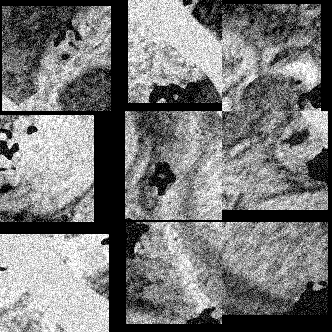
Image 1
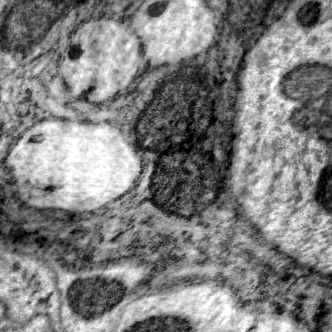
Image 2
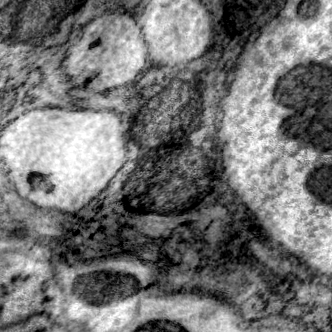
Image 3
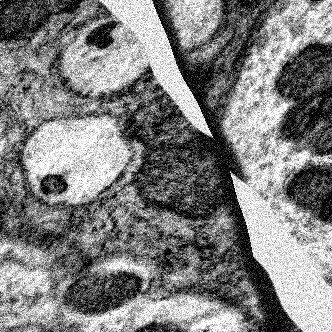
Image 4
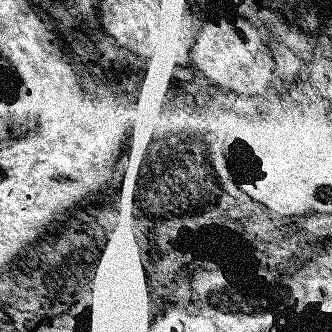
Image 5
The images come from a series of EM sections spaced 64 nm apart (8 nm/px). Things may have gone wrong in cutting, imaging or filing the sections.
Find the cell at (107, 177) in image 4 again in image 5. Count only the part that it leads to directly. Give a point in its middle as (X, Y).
(301, 173)

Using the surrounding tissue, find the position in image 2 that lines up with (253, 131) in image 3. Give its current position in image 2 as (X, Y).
(264, 124)

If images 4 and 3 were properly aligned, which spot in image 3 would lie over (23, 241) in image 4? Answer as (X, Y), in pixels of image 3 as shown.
(20, 240)

